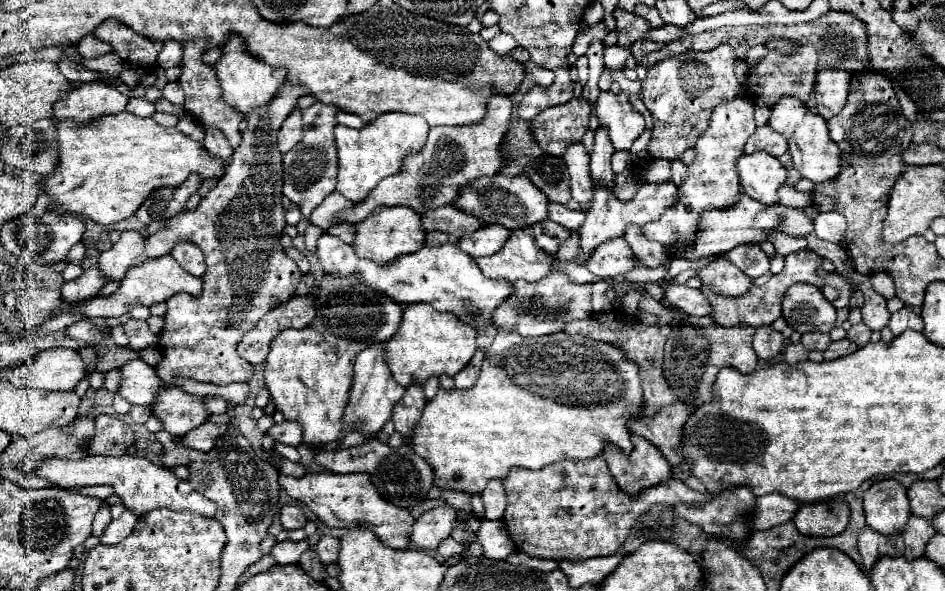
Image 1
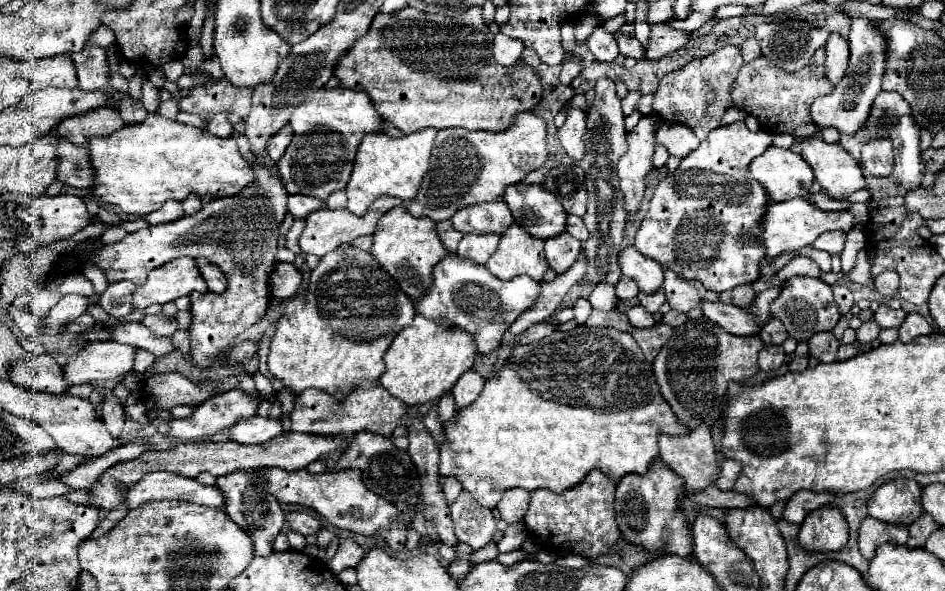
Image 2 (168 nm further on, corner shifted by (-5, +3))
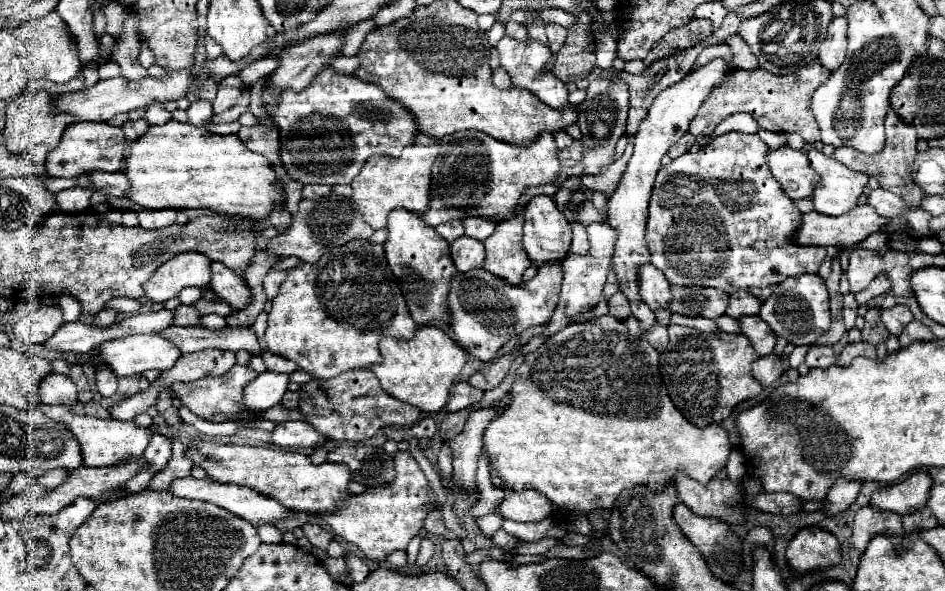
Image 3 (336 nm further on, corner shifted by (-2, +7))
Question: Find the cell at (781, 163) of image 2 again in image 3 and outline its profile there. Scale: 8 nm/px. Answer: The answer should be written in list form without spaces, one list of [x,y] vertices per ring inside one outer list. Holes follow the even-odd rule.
[[[780,146],[776,150],[768,150],[766,162],[772,170],[772,176],[792,200],[808,198],[818,184],[818,174],[810,168],[806,152],[802,150]]]

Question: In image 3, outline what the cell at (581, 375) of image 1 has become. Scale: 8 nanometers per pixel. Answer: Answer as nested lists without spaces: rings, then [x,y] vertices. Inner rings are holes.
[[[600,316],[594,318],[590,322],[582,322],[582,324],[574,324],[574,326],[566,326],[562,328],[554,338],[546,340],[546,346],[542,346],[536,352],[530,352],[524,358],[524,364],[516,370],[516,378],[514,384],[508,392],[510,402],[502,408],[502,412],[490,420],[490,424],[486,426],[484,434],[482,434],[482,442],[484,442],[484,450],[488,454],[488,462],[490,468],[502,478],[504,488],[512,490],[512,492],[522,492],[526,488],[538,490],[542,492],[546,498],[550,498],[552,504],[556,506],[568,506],[568,508],[578,508],[584,512],[590,512],[594,508],[612,508],[614,500],[618,498],[618,494],[626,488],[632,488],[636,484],[646,484],[652,490],[662,490],[668,482],[672,482],[674,474],[678,470],[686,472],[690,478],[706,484],[728,460],[728,454],[732,450],[732,444],[728,440],[728,432],[722,426],[708,426],[708,428],[698,428],[694,424],[690,424],[672,404],[668,390],[660,378],[660,370],[658,370],[658,352],[654,346],[650,346],[646,340],[640,340],[636,336],[632,336],[624,322],[612,318],[612,316]]]

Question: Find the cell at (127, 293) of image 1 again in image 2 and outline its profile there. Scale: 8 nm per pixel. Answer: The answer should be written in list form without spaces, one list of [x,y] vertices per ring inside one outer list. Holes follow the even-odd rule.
[[[177,258],[149,272],[147,282],[137,286],[133,294],[133,306],[145,310],[151,304],[165,304],[191,292],[207,292],[207,284],[195,258]]]

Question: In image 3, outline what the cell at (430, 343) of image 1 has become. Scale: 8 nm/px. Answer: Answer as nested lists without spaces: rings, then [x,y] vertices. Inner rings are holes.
[[[418,326],[410,340],[404,338],[382,338],[380,342],[382,364],[370,366],[380,380],[382,388],[422,412],[438,412],[448,402],[452,384],[456,382],[462,366],[468,362],[468,354],[440,328]]]

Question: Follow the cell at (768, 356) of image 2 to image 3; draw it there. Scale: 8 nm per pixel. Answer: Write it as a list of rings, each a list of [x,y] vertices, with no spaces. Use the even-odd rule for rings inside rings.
[[[770,354],[766,358],[758,358],[752,366],[752,374],[762,386],[770,386],[782,374],[782,358],[776,354]]]

